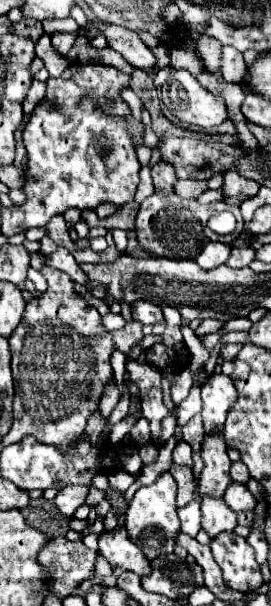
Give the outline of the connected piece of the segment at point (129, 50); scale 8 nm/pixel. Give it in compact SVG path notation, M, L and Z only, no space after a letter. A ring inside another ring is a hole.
M93 22L91 26L87 26L87 30L79 30L79 34L93 34L93 36L105 34L109 48L119 52L129 64L133 64L135 68L141 68L145 72L153 72L155 56L145 46L145 42L137 36L137 32L127 30L123 26L115 26L115 24Z

